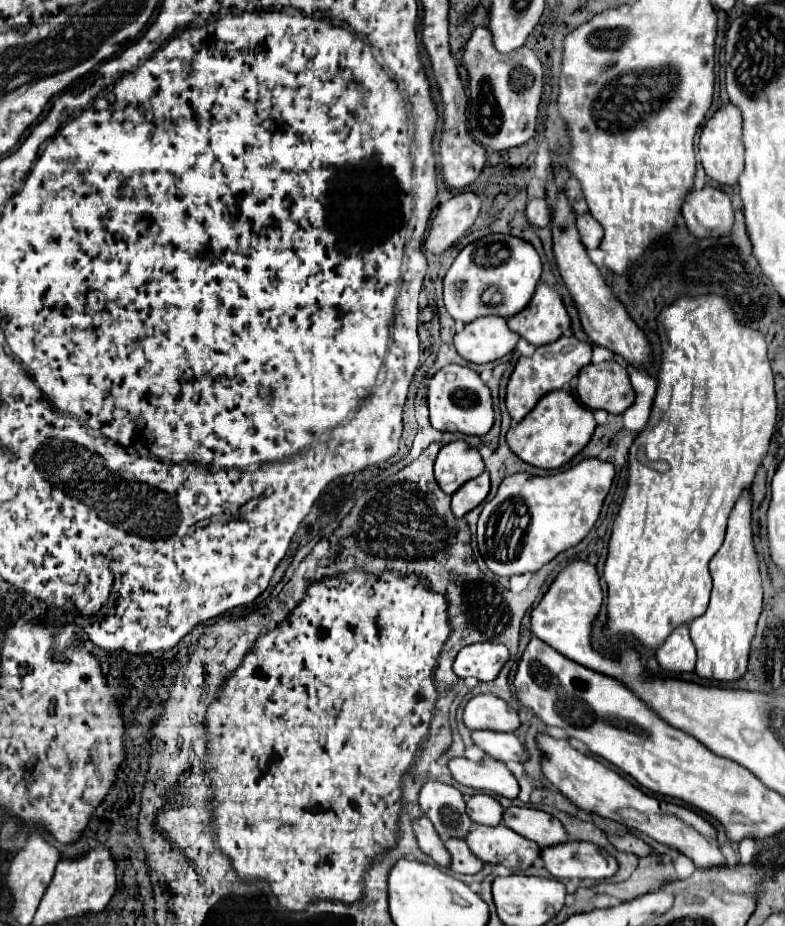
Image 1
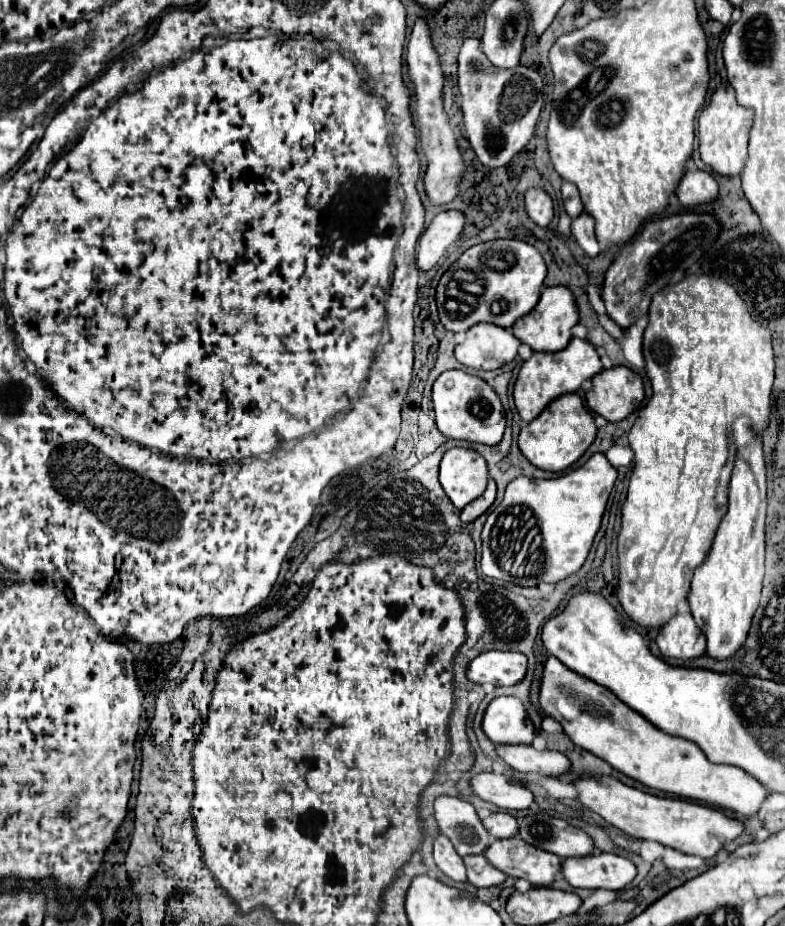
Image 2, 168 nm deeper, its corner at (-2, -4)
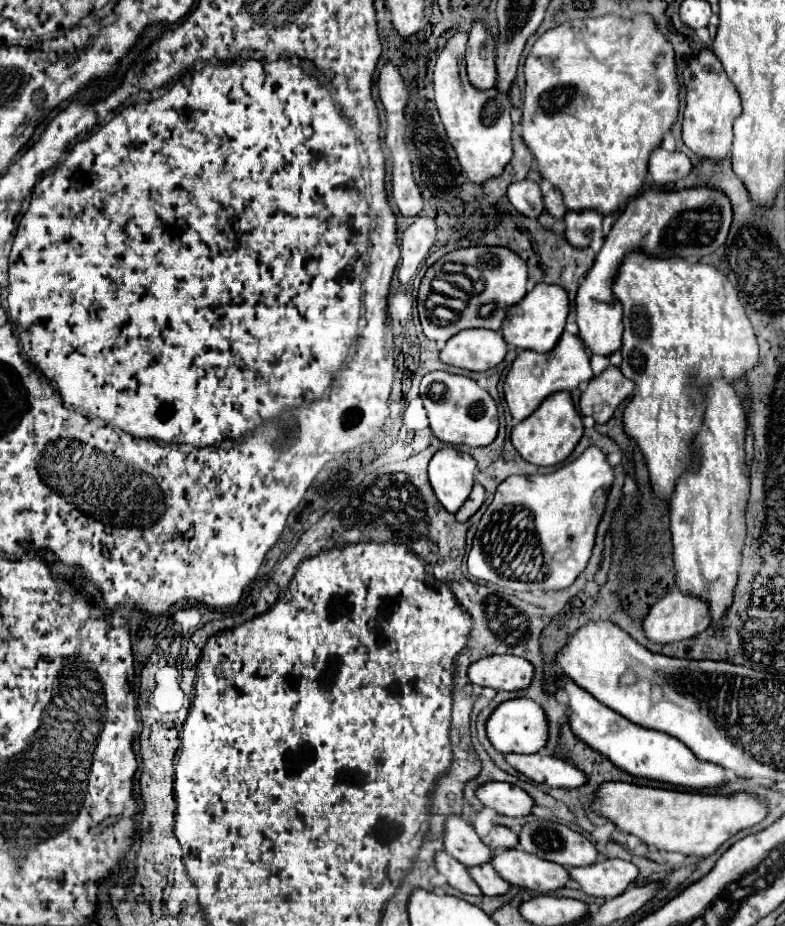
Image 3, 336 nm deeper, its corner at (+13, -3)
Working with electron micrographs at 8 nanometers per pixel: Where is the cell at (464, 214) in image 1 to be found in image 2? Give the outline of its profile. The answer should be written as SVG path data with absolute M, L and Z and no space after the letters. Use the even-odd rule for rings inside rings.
M459 210L439 212L417 242L417 266L421 270L431 270L445 254L445 250L459 240L463 226L465 226L463 212Z

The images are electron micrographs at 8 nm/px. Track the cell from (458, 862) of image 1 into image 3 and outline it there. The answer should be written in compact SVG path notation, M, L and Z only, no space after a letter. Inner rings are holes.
M490 863L482 865L482 867L472 867L468 869L472 879L478 883L478 887L482 889L484 895L488 897L496 897L496 895L506 895L510 891L510 883L504 881L494 869Z

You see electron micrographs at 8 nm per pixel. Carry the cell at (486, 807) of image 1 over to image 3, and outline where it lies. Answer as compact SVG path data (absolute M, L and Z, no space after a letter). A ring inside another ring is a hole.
M494 827L484 839L482 839L492 851L498 851L498 849L514 849L518 845L518 835L508 829L508 827Z

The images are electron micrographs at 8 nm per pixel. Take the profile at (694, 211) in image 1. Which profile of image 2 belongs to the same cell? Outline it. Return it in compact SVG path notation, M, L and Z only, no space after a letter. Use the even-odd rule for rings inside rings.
M687 170L675 194L681 206L691 212L691 210L697 210L697 206L715 202L715 198L719 198L719 186L711 174L701 170L695 170L695 172Z

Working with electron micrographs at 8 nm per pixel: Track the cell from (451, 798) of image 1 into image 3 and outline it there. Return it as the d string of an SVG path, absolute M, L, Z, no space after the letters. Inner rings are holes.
M462 817L446 819L444 849L466 867L476 867L492 861L492 849L480 841L474 827Z

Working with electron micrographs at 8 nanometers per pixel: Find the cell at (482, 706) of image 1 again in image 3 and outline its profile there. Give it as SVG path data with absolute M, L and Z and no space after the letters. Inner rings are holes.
M510 699L494 709L486 723L486 731L500 753L538 753L548 743L548 717L532 699Z

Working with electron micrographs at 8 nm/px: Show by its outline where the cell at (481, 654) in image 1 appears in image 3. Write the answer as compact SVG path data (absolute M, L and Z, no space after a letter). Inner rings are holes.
M490 655L472 663L468 677L474 685L492 687L496 691L522 691L534 679L534 665L516 655Z

